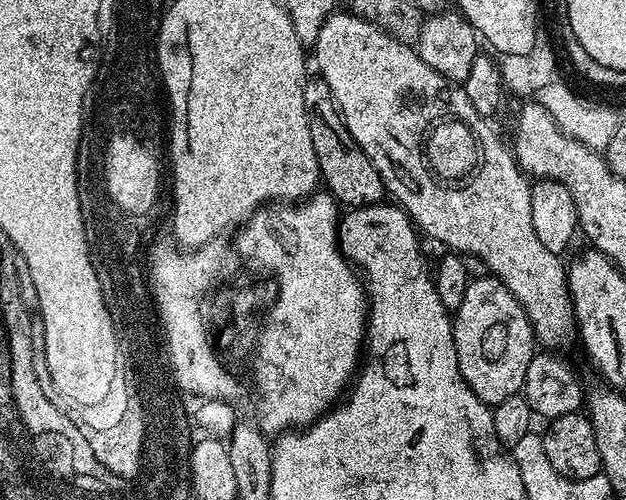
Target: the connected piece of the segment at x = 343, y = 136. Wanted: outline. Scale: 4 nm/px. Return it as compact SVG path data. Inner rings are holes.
M320 74L314 75L314 80L313 77L306 79L303 102L307 110L307 122L311 126L311 143L315 145L315 158L319 162L321 179L333 199L338 205L350 209L382 203L386 190L385 183L379 178L379 170L375 170L371 158L367 158L355 138L351 138L341 112L333 101L331 86L327 86Z

